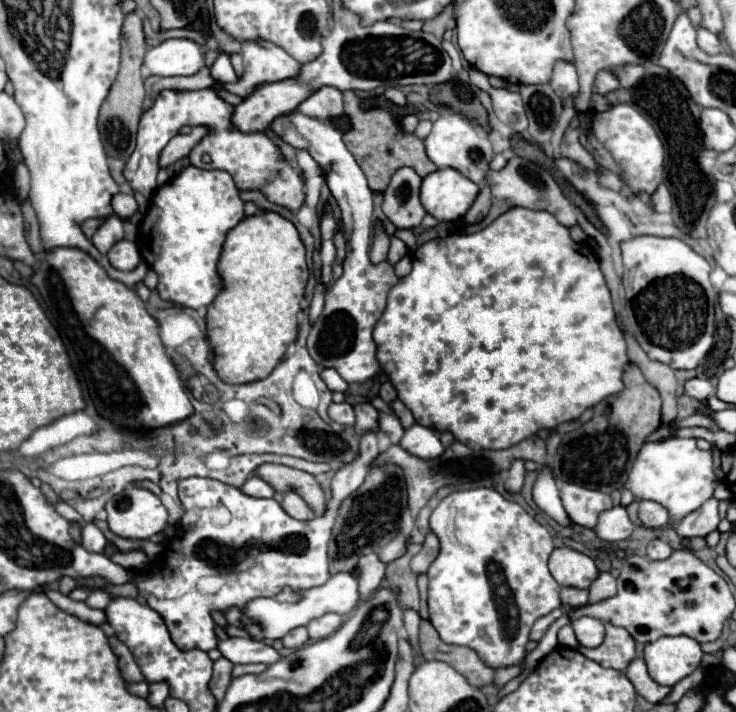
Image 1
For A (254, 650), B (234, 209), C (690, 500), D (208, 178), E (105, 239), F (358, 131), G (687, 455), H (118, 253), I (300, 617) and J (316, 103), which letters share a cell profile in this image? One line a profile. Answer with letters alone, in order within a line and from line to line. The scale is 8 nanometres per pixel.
A
B D
C G
E
F
H
I
J

